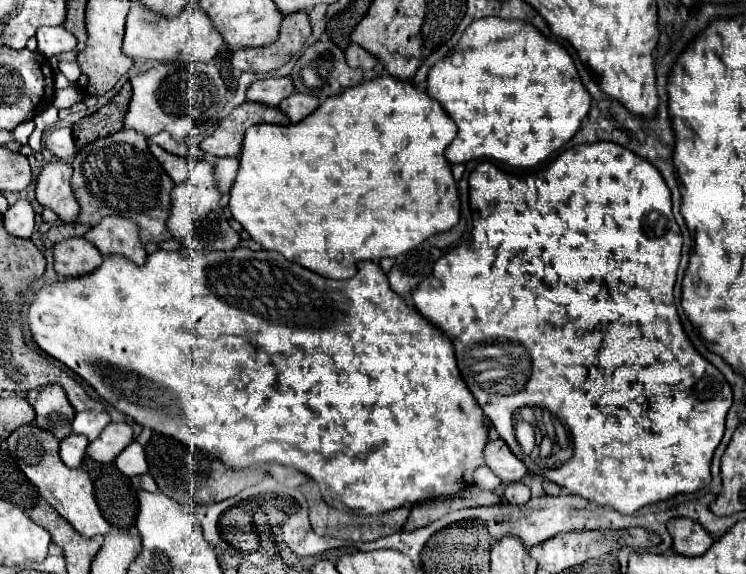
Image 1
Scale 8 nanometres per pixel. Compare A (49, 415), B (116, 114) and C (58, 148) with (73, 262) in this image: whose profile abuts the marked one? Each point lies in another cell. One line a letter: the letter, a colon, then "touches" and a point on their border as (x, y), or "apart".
A: apart
B: apart
C: apart

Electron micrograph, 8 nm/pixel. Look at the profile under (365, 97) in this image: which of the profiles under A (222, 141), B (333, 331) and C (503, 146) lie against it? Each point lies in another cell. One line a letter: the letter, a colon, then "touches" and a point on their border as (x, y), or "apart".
A: touches (256, 124)
B: touches (316, 272)
C: touches (449, 118)

